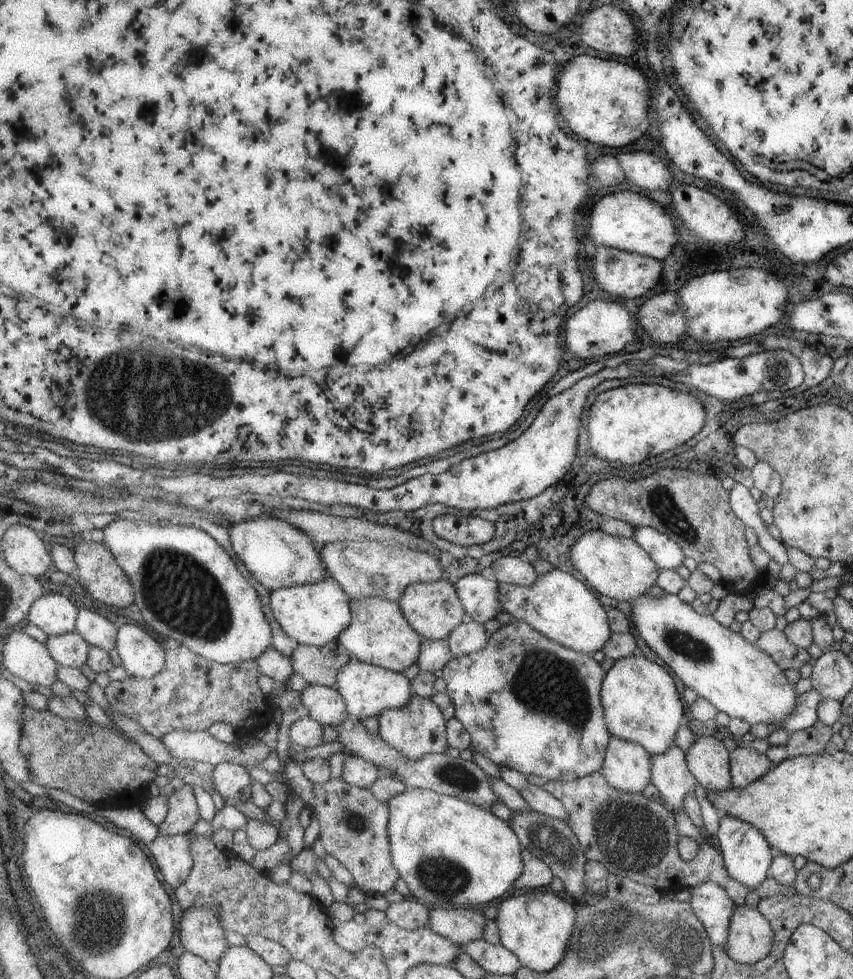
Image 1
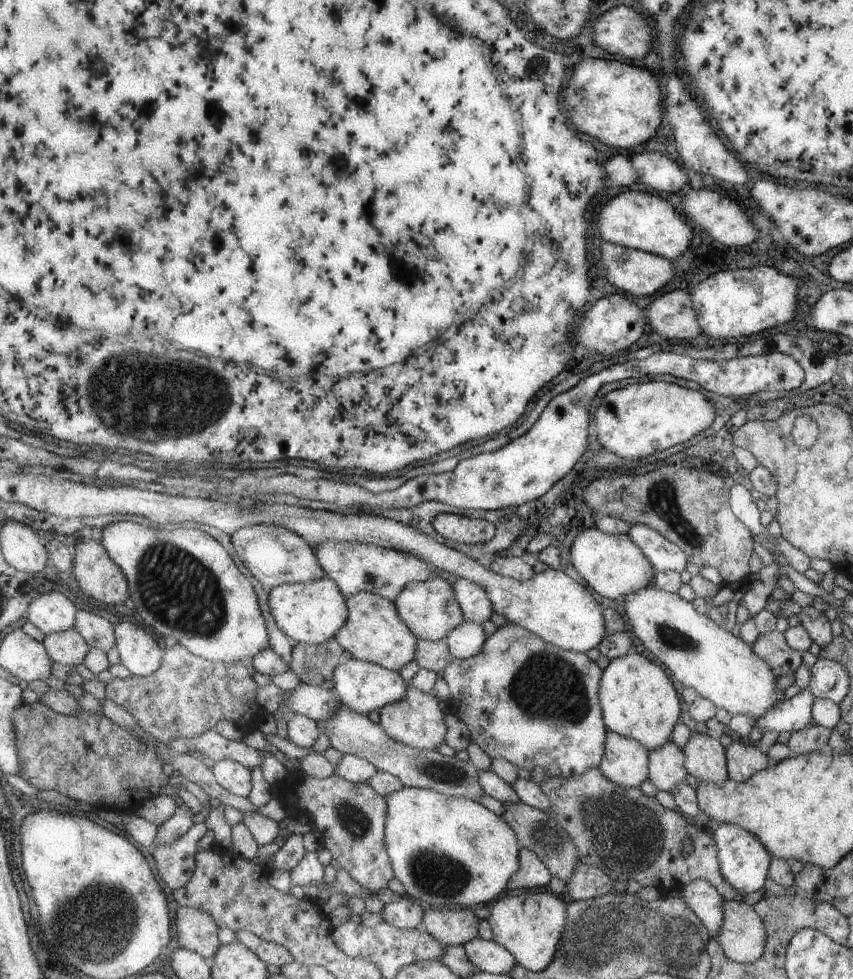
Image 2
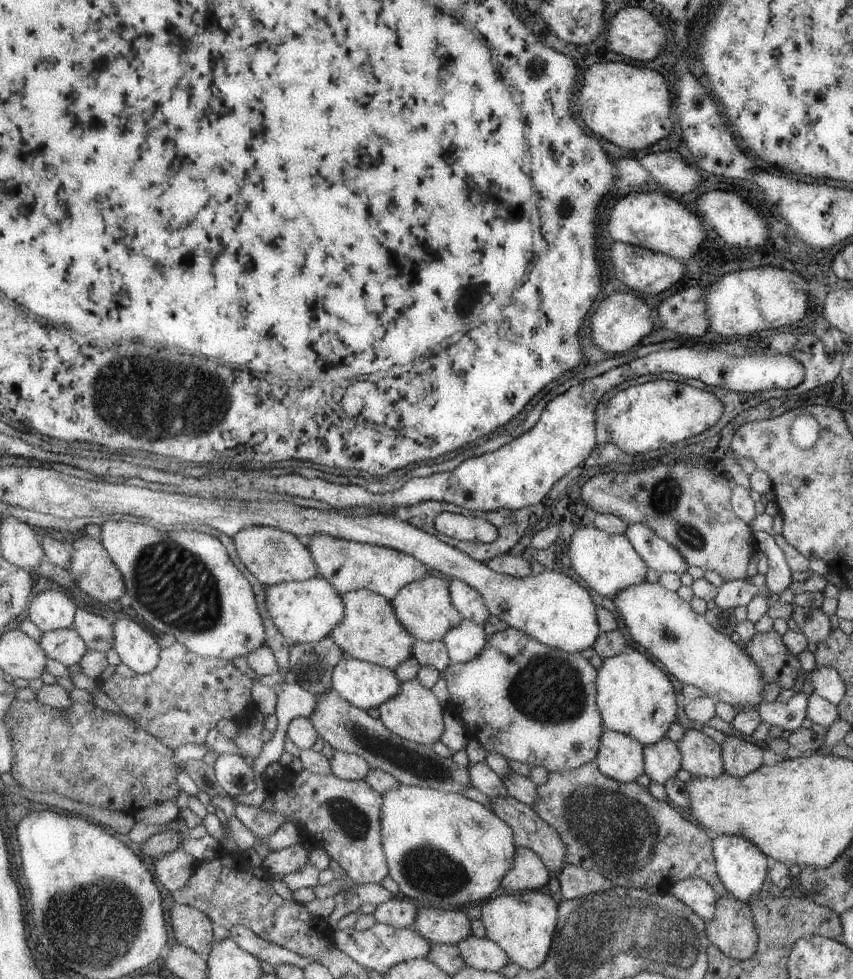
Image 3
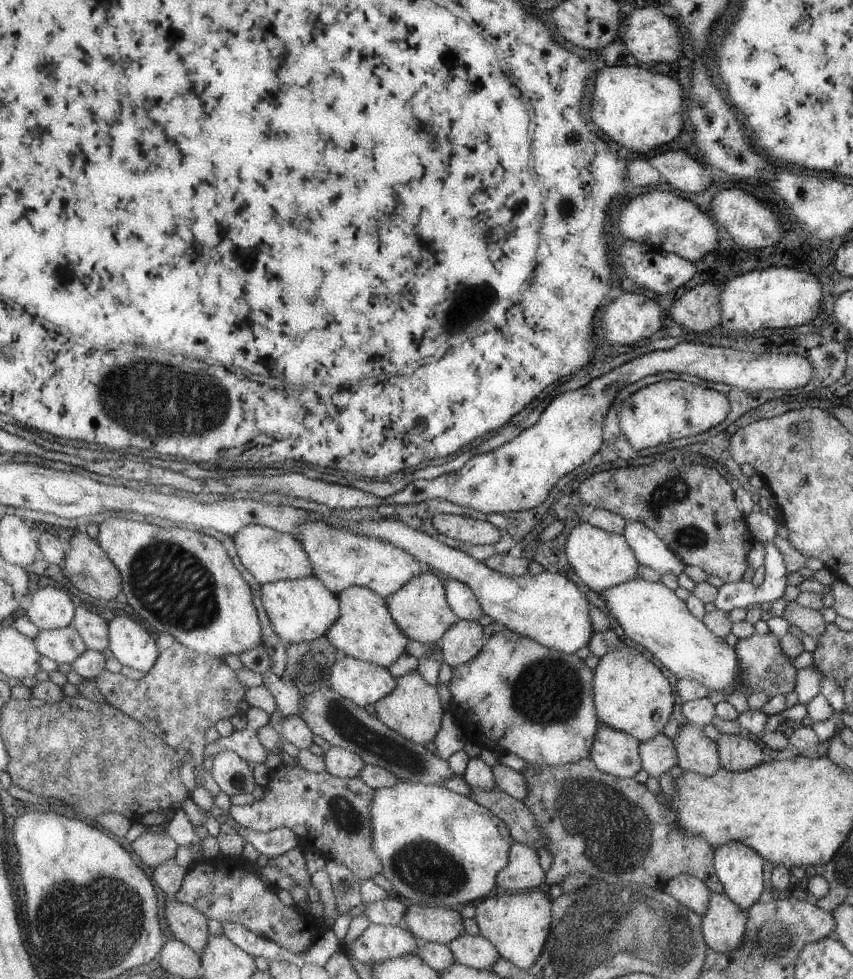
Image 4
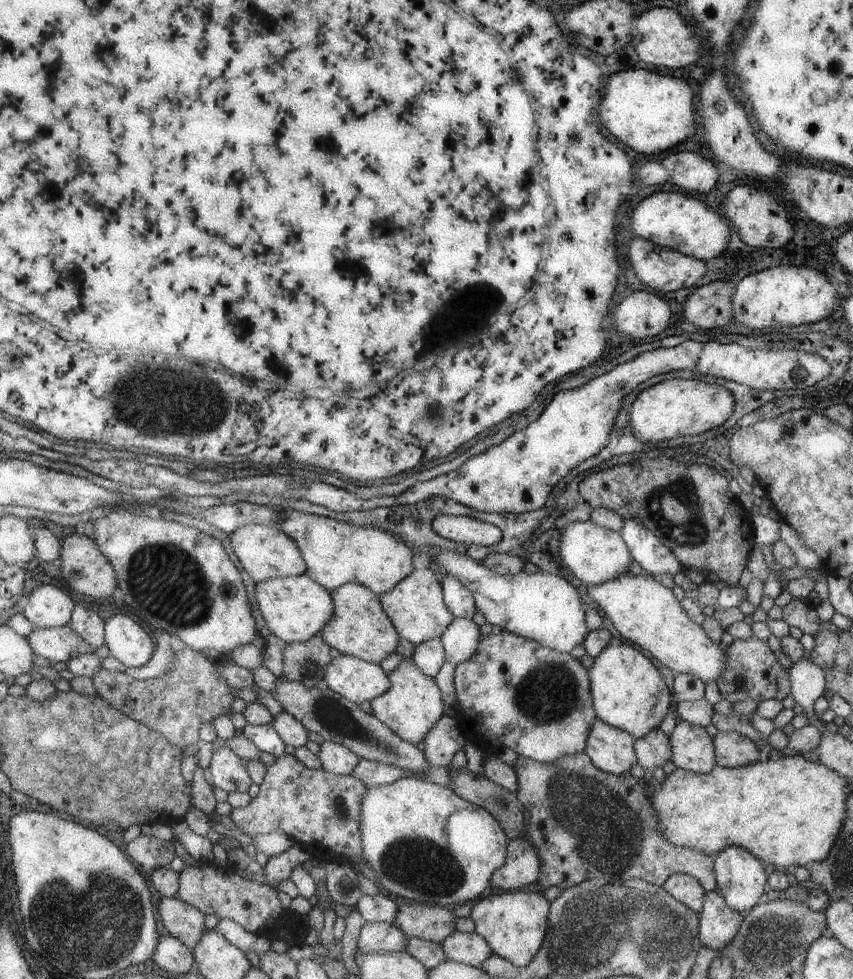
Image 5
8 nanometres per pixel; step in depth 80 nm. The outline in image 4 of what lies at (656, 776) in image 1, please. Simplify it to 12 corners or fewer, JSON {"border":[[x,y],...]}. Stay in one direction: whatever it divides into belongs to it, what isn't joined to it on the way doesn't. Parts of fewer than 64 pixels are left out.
{"border":[[662,732],[639,743],[641,769],[658,776],[676,764],[676,752]]}

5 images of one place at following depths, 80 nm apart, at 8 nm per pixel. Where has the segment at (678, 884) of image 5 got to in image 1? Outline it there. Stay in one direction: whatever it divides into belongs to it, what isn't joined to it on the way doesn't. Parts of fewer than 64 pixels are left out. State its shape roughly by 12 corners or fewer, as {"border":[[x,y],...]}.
{"border":[[711,881],[688,903],[710,944],[724,948],[734,902]]}

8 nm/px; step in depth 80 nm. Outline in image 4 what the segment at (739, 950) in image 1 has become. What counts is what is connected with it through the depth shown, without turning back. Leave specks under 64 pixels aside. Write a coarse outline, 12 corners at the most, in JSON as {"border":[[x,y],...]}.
{"border":[[710,893],[701,918],[709,949],[742,943],[747,911],[725,893]]}

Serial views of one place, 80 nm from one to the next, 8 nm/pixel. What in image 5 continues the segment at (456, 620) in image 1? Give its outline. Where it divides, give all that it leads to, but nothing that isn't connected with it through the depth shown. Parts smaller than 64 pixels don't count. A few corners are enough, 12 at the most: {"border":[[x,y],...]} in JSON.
{"border":[[418,563],[378,599],[398,638],[439,639],[454,617]]}

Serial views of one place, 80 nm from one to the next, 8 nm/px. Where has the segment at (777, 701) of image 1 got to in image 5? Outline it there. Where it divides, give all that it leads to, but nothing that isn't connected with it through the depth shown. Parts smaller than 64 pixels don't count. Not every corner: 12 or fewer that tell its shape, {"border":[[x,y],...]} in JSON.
{"border":[[650,574],[585,586],[627,642],[673,673],[720,675],[721,644]]}

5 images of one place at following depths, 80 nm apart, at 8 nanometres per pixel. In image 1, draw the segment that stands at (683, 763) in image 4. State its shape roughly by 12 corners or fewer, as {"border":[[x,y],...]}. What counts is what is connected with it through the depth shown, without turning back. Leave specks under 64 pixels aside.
{"border":[[695,737],[687,768],[707,791],[731,785],[728,752],[720,740]]}

